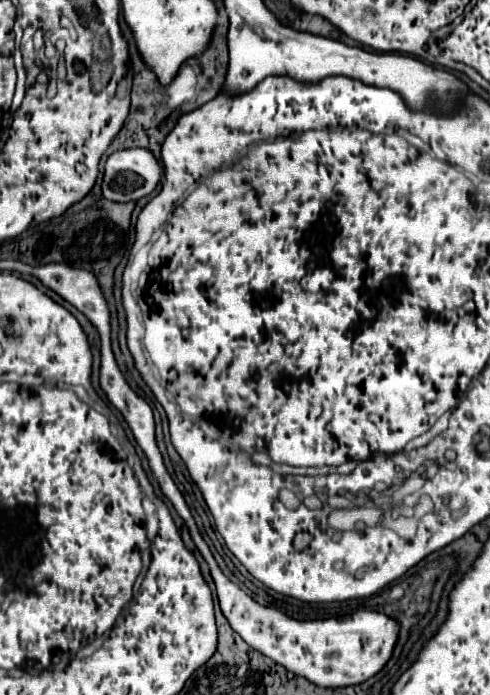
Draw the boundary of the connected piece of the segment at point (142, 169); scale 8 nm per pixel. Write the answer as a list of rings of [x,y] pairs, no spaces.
[[[129,148],[129,150],[117,150],[113,152],[103,168],[103,182],[101,182],[101,194],[103,198],[111,202],[137,202],[139,198],[151,194],[155,186],[163,178],[163,166],[153,158],[153,154],[145,148]]]

